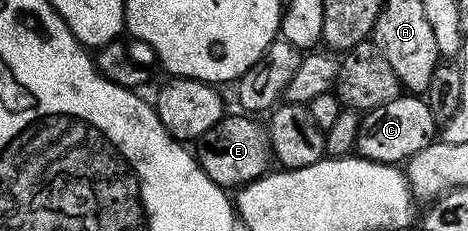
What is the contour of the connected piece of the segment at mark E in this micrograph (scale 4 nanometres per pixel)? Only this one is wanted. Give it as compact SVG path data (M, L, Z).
M243 112L234 113L228 113L215 125L215 129L209 134L211 143L197 154L199 167L209 176L209 180L213 180L228 192L262 178L273 166L266 129L262 125L258 126L254 117Z

